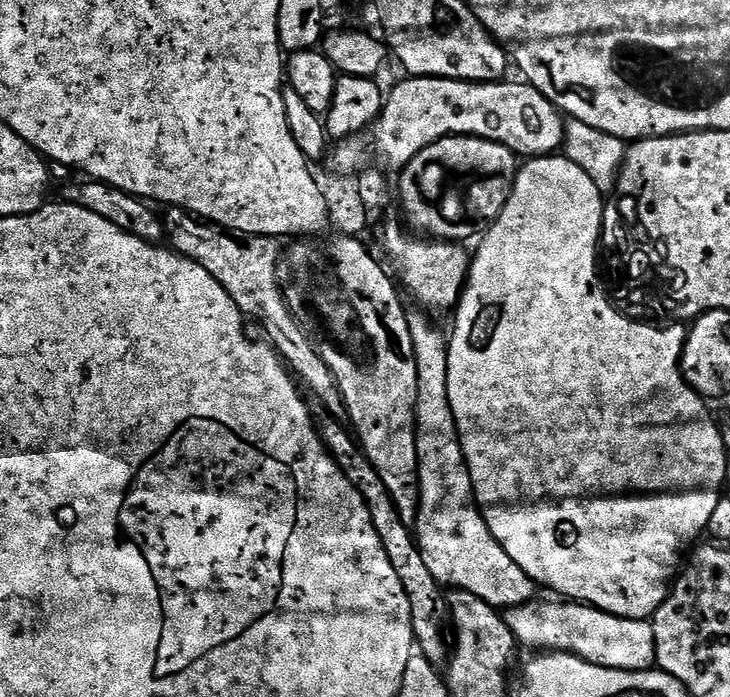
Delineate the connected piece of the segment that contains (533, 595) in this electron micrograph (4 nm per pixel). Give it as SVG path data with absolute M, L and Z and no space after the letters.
M420 310L408 314L410 340L414 342L414 358L418 362L416 449L420 459L420 509L414 525L416 545L420 547L422 562L426 562L430 574L442 586L466 590L497 610L529 604L537 599L538 585L502 550L476 504L470 470L462 454L454 410L450 406L448 336L440 333L431 319L431 315Z

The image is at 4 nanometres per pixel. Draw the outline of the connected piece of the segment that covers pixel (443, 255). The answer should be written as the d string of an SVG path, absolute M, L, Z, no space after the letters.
M396 224L389 226L388 248L400 263L400 276L404 279L405 286L412 291L412 296L421 304L417 304L421 309L432 314L451 313L459 304L460 295L468 282L470 252L464 249L467 247L463 243L417 238L405 231L403 227L401 228Z

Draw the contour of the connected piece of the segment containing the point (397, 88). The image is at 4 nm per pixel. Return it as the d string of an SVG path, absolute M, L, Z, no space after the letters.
M408 76L393 86L387 93L384 108L376 123L367 134L349 136L347 140L339 141L331 149L330 160L344 176L349 178L365 171L372 160L372 148L380 160L393 164L396 170L402 170L419 152L426 150L434 142L447 136L477 136L490 142L498 142L506 146L520 158L535 158L551 156L559 153L564 147L565 117L552 100L542 94L530 83L508 84L509 82L489 82L477 84L471 80L447 80L437 76Z

